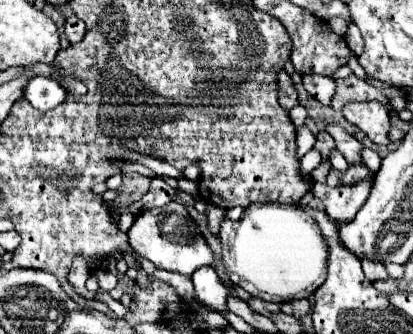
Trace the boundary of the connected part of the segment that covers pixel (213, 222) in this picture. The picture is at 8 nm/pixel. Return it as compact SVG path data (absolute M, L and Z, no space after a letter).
M206 205L206 217L208 217L208 227L212 231L212 235L218 235L218 229L220 229L220 221L224 219L224 209L220 209L218 205Z

